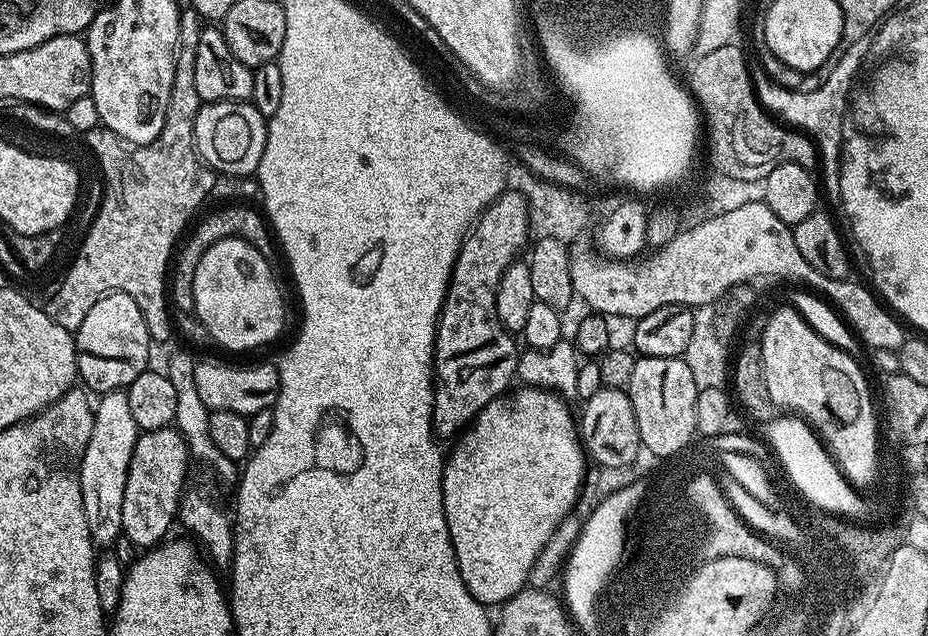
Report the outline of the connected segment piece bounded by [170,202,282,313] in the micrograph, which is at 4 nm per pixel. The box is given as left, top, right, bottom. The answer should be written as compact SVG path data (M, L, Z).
M232 202L227 206L216 206L216 209L209 216L201 215L199 217L199 220L201 219L200 225L198 225L198 220L195 227L191 229L191 232L193 231L192 237L190 237L190 232L187 239L183 241L182 247L175 257L174 267L170 272L170 300L175 307L177 304L184 312L191 313L193 311L194 270L198 270L198 262L202 262L202 254L206 254L206 250L210 250L210 246L214 246L214 242L222 242L226 238L238 238L257 248L269 262L276 262L276 259L281 259L281 249L270 231L267 219L259 211L256 213L252 208L255 207L244 202Z

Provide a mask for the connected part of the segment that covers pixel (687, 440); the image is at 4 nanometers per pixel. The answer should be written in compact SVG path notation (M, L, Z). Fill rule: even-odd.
M640 356L634 366L634 374L630 374L630 382L626 391L634 406L634 418L638 418L640 443L647 451L649 448L653 452L653 457L675 456L683 453L693 443L694 437L697 435L694 422L694 402L698 389L692 373L692 365L688 361L674 356L670 358Z

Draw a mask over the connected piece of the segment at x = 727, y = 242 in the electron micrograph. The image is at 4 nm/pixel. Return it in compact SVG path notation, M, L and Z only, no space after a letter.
M751 202L738 210L712 214L708 218L689 232L677 231L673 240L648 254L652 256L646 257L644 264L632 258L605 258L591 247L575 249L570 258L570 282L574 282L576 296L582 298L593 313L604 318L621 315L638 321L662 306L682 304L700 310L715 305L738 284L759 281L759 276L777 276L780 280L797 280L797 285L807 286L827 297L869 349L895 352L903 346L905 325L881 303L877 293L871 287L855 284L852 278L835 280L819 273L802 258L795 246L793 229L782 222L770 206Z

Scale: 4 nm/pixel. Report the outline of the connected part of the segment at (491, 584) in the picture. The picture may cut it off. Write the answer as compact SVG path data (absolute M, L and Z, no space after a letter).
M520 386L515 390L509 390L503 396L494 398L494 402L490 402L478 413L463 435L451 445L451 447L453 446L452 453L450 451L447 453L444 461L444 477L442 478L442 502L446 514L446 526L452 535L452 545L462 582L466 582L466 590L470 590L470 594L480 604L499 606L514 594L518 594L520 589L528 584L528 575L532 564L538 558L538 554L544 543L550 538L550 534L575 509L572 507L575 506L576 499L580 496L580 487L584 484L586 453L578 431L577 417L574 412L568 409L568 404L569 401L565 397L548 392L545 388Z

